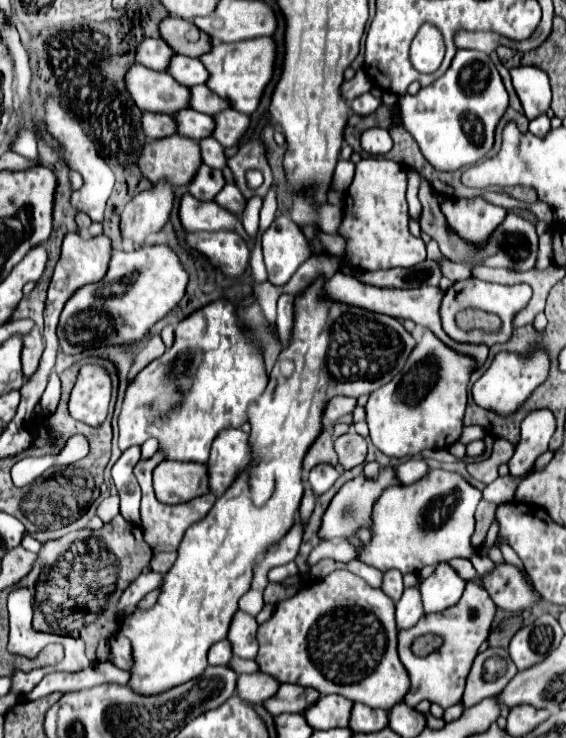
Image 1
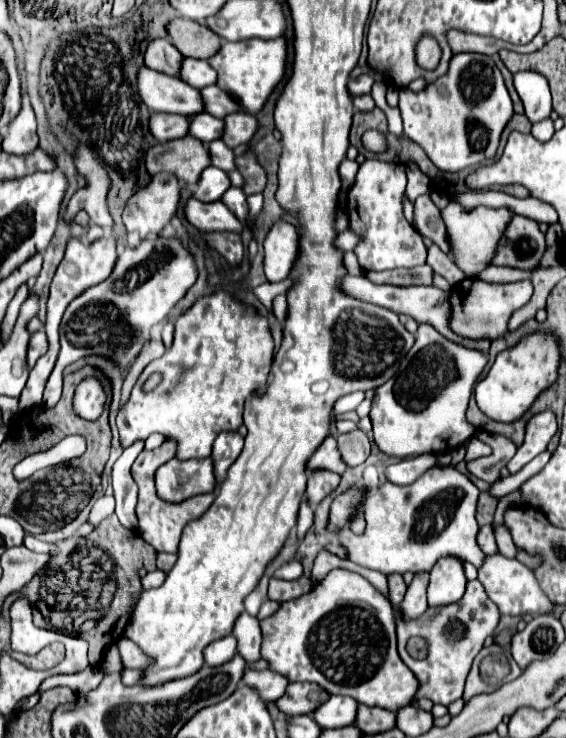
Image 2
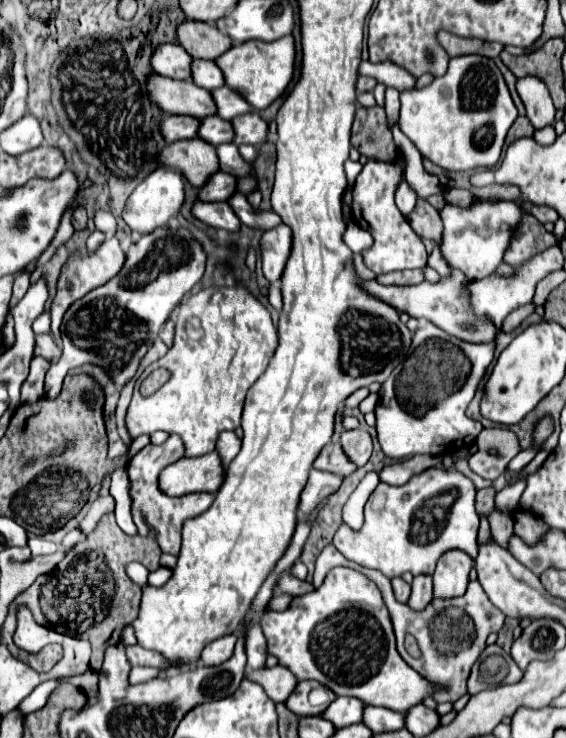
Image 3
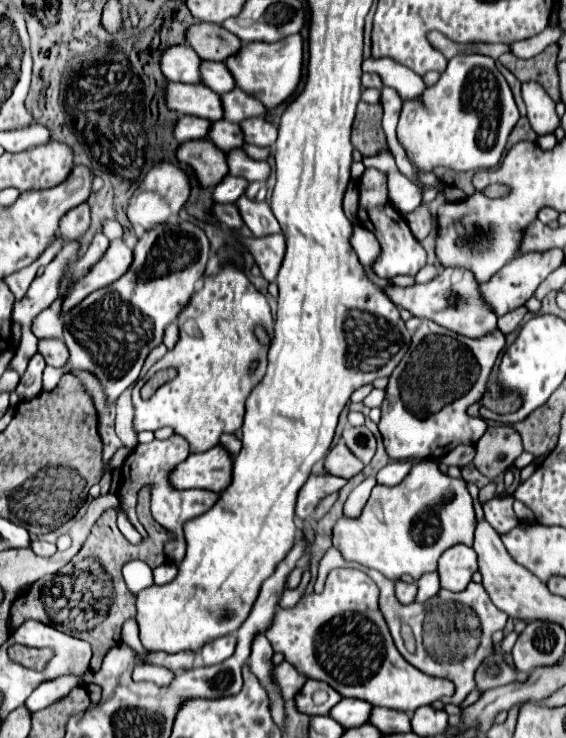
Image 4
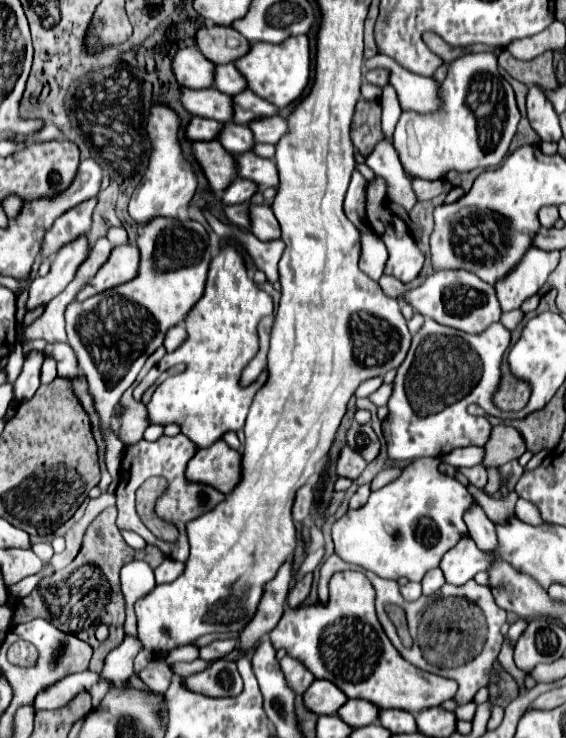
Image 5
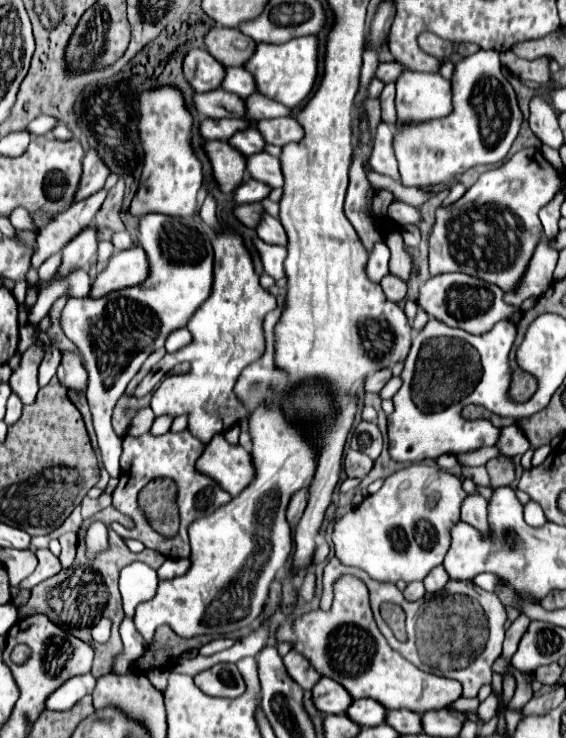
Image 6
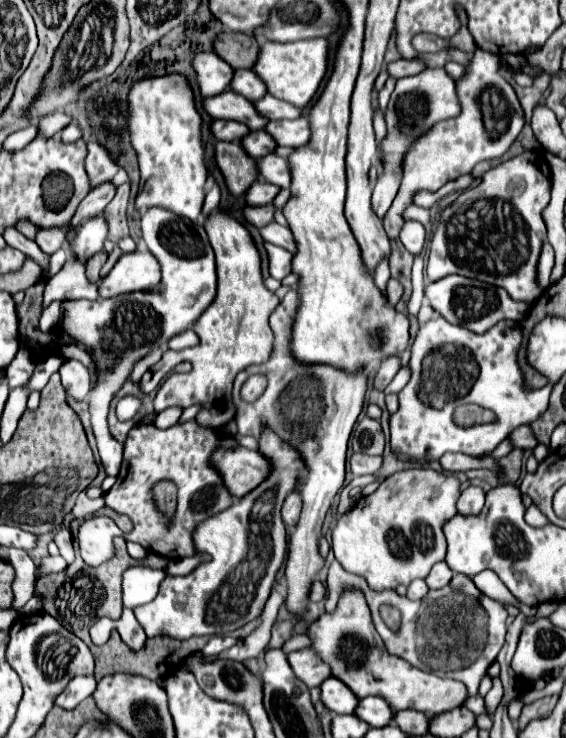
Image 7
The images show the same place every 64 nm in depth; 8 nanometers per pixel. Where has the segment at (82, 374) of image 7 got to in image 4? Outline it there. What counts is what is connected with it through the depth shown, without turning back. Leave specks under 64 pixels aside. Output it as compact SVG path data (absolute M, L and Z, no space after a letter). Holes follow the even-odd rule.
M40 340L38 344L38 352L44 356L46 364L62 368L68 362L68 348L62 340Z

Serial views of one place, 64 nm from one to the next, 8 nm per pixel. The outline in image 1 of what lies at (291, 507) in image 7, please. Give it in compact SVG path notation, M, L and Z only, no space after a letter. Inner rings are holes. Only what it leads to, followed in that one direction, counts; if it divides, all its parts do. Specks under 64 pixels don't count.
M316 466L310 470L310 476L308 476L308 482L310 482L310 488L316 496L322 496L324 492L328 492L332 488L332 484L336 482L338 478L338 470L334 468L328 468L328 466Z

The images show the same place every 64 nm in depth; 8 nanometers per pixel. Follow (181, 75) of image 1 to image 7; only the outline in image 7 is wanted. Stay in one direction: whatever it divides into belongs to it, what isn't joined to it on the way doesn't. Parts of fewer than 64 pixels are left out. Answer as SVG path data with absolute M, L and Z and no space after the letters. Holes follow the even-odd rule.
M236 70L230 90L246 96L250 102L256 102L268 94L266 84L262 82L262 78L254 70Z

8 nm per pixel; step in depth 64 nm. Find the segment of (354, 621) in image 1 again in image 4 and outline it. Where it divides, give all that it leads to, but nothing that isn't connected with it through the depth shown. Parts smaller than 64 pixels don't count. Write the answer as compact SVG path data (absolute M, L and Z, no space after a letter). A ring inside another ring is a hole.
M332 570L326 578L326 588L322 594L304 596L294 608L280 608L264 636L270 640L274 652L284 652L284 658L300 672L304 672L308 678L330 684L344 698L360 698L372 706L384 706L412 714L420 706L430 706L432 702L450 698L454 694L454 684L450 680L428 676L400 656L378 610L378 588L362 570Z

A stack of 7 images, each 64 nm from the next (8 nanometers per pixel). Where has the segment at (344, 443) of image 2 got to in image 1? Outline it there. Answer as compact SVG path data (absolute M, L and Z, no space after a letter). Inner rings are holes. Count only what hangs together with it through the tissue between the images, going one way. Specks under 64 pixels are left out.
M356 432L342 434L340 438L336 438L334 444L336 444L338 462L344 468L354 468L354 466L358 466L358 464L362 464L366 460L368 444L360 434L356 434Z

